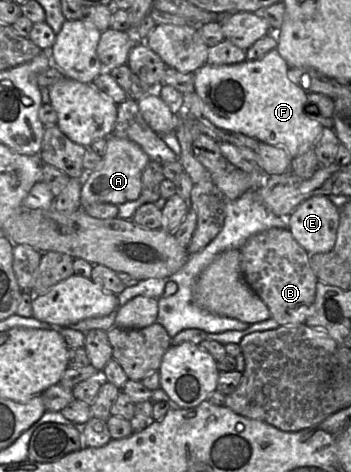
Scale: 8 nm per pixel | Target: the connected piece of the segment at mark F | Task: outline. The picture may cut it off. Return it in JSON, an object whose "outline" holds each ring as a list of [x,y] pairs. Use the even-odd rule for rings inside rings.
{"outline":[[[274,49],[266,53],[262,58],[256,60],[245,60],[241,63],[231,65],[210,65],[205,64],[194,72],[195,74],[195,93],[199,97],[202,106],[202,116],[208,119],[214,126],[226,132],[241,133],[248,137],[257,139],[259,142],[264,142],[272,146],[283,149],[290,158],[295,158],[304,154],[309,149],[314,148],[315,139],[322,133],[324,126],[316,119],[317,115],[306,113],[307,104],[311,103],[307,100],[307,92],[300,86],[294,83],[288,76],[288,64],[281,57],[279,52]]]}

